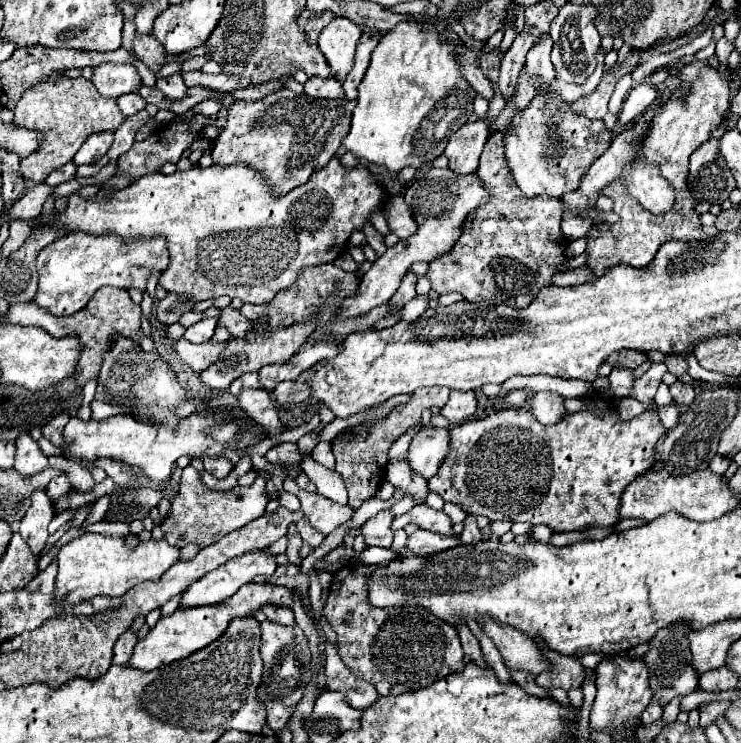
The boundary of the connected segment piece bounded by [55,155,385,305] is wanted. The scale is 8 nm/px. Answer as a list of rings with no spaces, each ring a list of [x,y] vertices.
[[[335,155],[323,169],[311,173],[309,181],[291,189],[289,193],[277,193],[273,187],[269,187],[267,179],[263,177],[263,173],[259,173],[257,169],[253,169],[251,165],[211,165],[211,167],[193,167],[189,171],[175,171],[173,175],[163,175],[163,173],[149,173],[143,175],[141,179],[133,181],[133,185],[129,185],[127,189],[119,189],[119,191],[99,191],[93,199],[83,199],[79,195],[69,195],[69,205],[65,209],[65,213],[59,213],[59,221],[55,225],[55,229],[71,229],[71,231],[85,231],[91,235],[103,235],[103,233],[115,233],[123,239],[147,239],[147,237],[165,237],[167,239],[167,247],[171,253],[171,263],[165,269],[159,278],[158,284],[165,289],[165,291],[175,291],[177,295],[191,295],[193,299],[211,299],[211,297],[239,297],[243,303],[267,303],[271,301],[281,289],[287,289],[295,277],[297,271],[303,267],[311,267],[317,263],[333,263],[337,259],[337,255],[345,249],[351,233],[357,229],[361,231],[365,223],[371,221],[371,213],[379,211],[385,207],[385,189],[379,181],[375,181],[373,173],[367,167],[345,167],[341,165],[341,159]]]

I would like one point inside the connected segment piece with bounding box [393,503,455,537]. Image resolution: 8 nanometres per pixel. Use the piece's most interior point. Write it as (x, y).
(436, 521)

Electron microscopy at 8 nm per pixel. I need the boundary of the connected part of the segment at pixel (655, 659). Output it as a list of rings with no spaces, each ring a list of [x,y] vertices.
[[[677,623],[677,625],[667,625],[665,629],[657,631],[657,637],[649,641],[649,651],[643,655],[643,661],[649,667],[649,687],[653,689],[653,697],[661,703],[667,705],[675,697],[683,697],[691,691],[697,689],[699,673],[691,665],[691,653],[689,653],[689,639],[687,633],[691,633],[689,625]]]

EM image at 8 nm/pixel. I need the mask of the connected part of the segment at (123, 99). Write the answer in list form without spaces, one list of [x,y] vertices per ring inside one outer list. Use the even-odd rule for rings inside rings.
[[[125,93],[125,95],[117,97],[117,105],[119,105],[121,113],[125,113],[125,117],[129,117],[129,115],[135,115],[137,111],[145,109],[147,103],[143,101],[143,97],[139,93]]]

